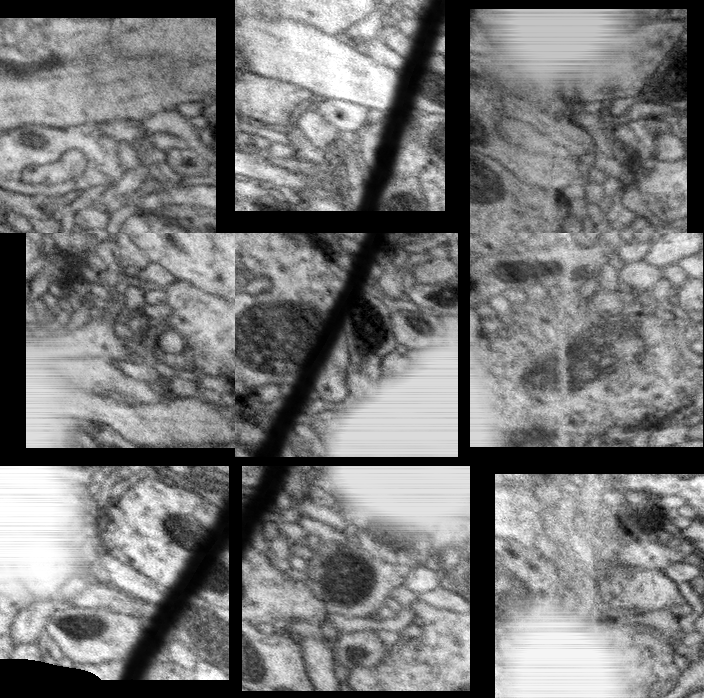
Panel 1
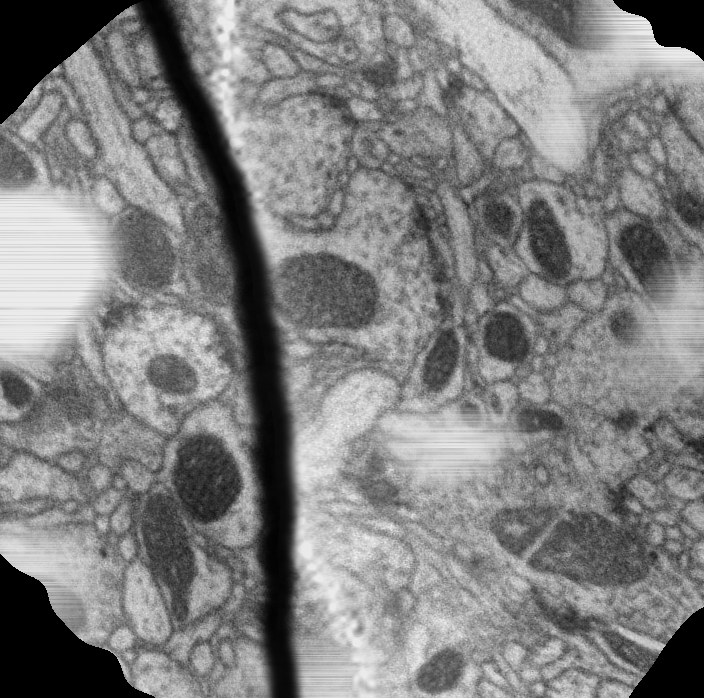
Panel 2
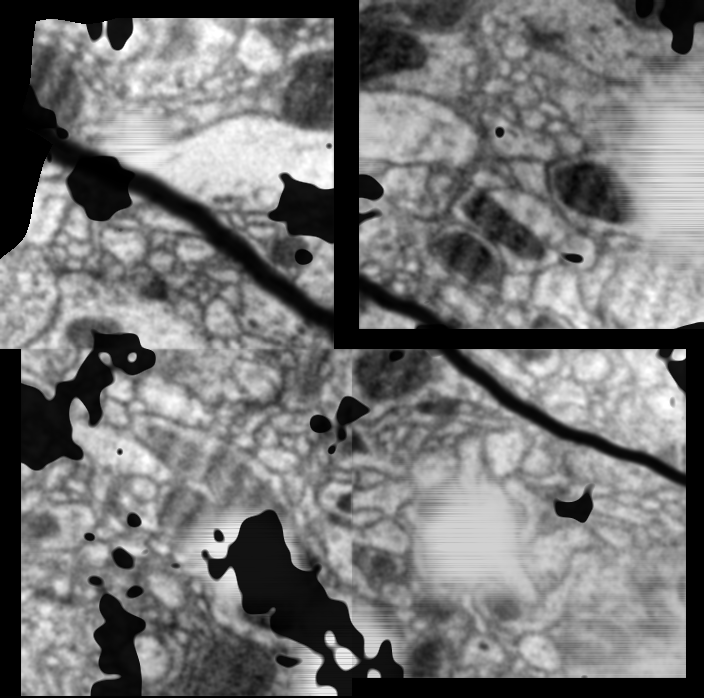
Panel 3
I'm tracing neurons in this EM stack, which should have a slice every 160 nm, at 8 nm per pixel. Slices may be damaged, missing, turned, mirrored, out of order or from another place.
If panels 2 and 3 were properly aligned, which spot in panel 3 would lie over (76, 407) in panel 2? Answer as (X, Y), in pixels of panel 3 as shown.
(240, 684)

